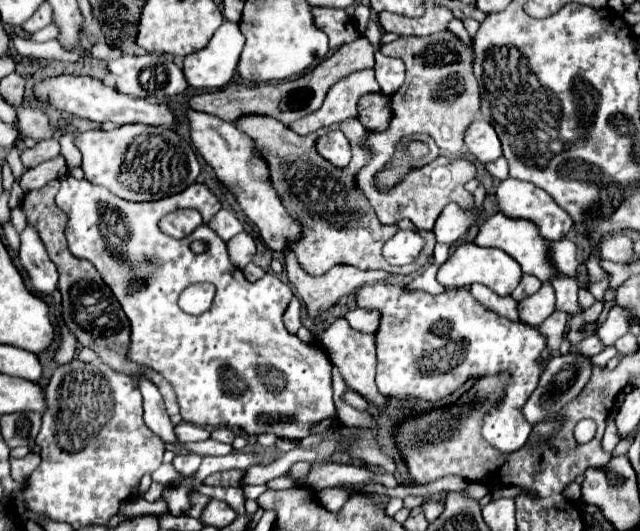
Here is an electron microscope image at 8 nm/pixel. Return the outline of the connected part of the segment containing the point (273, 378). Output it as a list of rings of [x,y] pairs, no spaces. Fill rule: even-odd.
[[[65,175],[57,193],[57,205],[69,217],[65,235],[71,253],[91,261],[97,267],[131,323],[131,343],[127,347],[129,359],[155,369],[173,385],[183,421],[203,427],[239,427],[247,435],[273,433],[275,437],[291,437],[291,441],[299,441],[309,437],[317,421],[333,417],[335,405],[329,379],[333,366],[330,359],[319,344],[303,343],[283,325],[283,313],[293,299],[293,287],[283,283],[275,273],[265,273],[257,283],[249,283],[243,271],[231,265],[225,241],[207,227],[207,221],[221,209],[221,201],[205,185],[193,183],[173,197],[133,203],[113,197],[113,193],[109,193],[105,187],[93,185],[87,179]],[[175,209],[197,209],[203,215],[203,225],[183,239],[165,235],[157,223]],[[191,241],[205,241],[209,247],[205,253],[197,255],[189,249]],[[203,281],[217,287],[211,309],[199,317],[183,313],[177,305],[177,295],[187,285]]]

